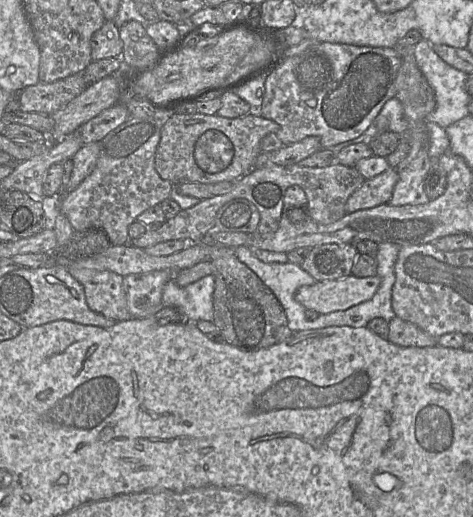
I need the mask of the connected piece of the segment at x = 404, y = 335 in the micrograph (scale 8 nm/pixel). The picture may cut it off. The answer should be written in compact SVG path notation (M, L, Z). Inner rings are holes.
M394 316L389 322L386 339L402 347L428 347L437 345L437 338L416 325Z

